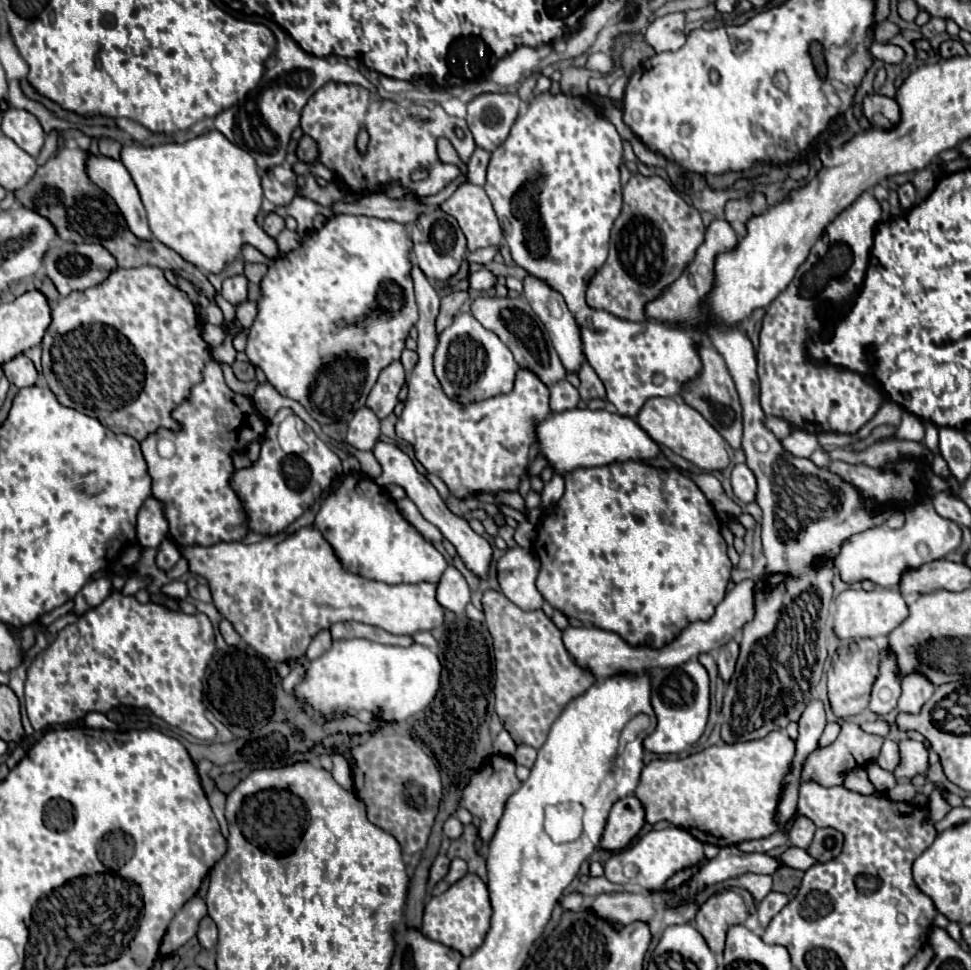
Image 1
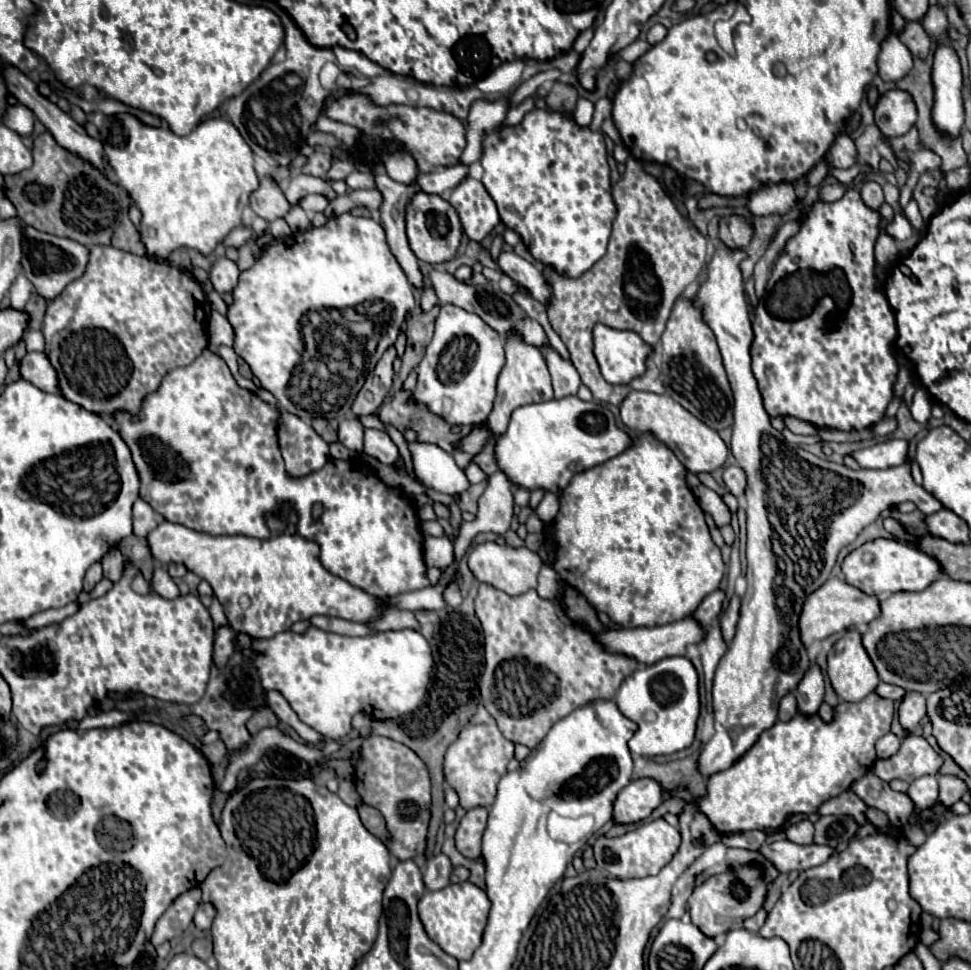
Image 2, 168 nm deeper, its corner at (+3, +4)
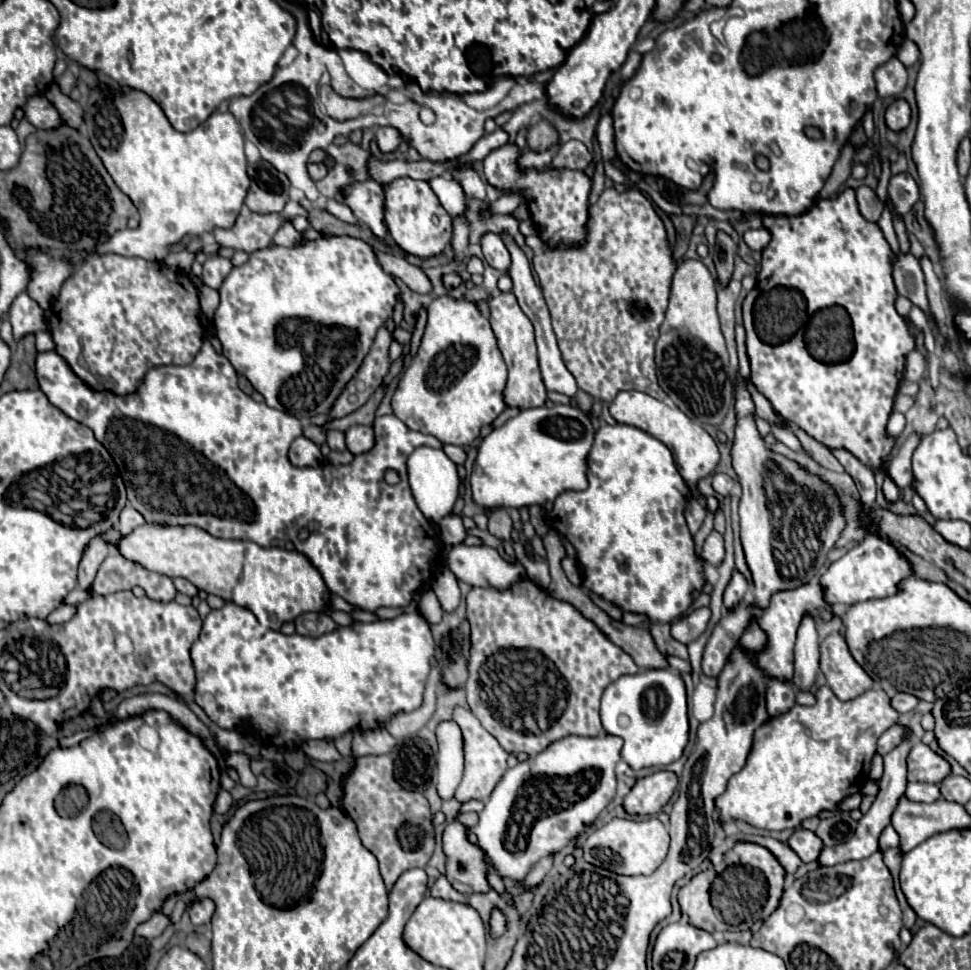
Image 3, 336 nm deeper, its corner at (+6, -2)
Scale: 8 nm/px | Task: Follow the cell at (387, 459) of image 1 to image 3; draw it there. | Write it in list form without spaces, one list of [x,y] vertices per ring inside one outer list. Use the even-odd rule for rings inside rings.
[[[353,425],[345,431],[345,443],[347,443],[347,449],[353,453],[353,455],[359,455],[359,453],[365,453],[373,447],[375,443],[375,437],[373,437],[373,429],[369,425]]]

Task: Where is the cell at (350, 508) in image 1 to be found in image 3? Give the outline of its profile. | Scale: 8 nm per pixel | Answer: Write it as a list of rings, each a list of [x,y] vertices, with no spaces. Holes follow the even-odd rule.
[[[205,339],[201,351],[197,353],[195,361],[189,365],[159,365],[153,367],[145,373],[139,389],[135,393],[129,393],[125,397],[109,393],[109,391],[95,391],[89,389],[89,385],[85,385],[85,381],[81,381],[73,369],[69,369],[69,365],[65,365],[65,359],[57,353],[57,351],[45,351],[37,355],[37,379],[41,385],[41,391],[49,397],[49,401],[61,409],[67,417],[83,423],[85,427],[89,427],[97,441],[101,441],[101,445],[105,445],[105,449],[111,453],[121,479],[125,481],[125,489],[127,489],[127,499],[129,503],[145,517],[147,523],[155,523],[155,525],[195,525],[205,529],[207,533],[211,533],[213,537],[223,537],[223,539],[247,539],[253,541],[261,547],[269,547],[269,543],[273,539],[283,539],[283,541],[291,541],[295,545],[295,549],[305,555],[309,559],[309,563],[321,573],[327,589],[339,597],[343,597],[347,603],[351,603],[353,607],[361,609],[361,611],[375,611],[379,607],[405,607],[411,603],[413,593],[417,593],[419,589],[423,589],[433,575],[437,573],[439,567],[439,557],[441,557],[441,543],[439,543],[439,535],[435,525],[423,517],[423,513],[417,509],[411,489],[409,489],[409,481],[407,481],[407,457],[411,455],[411,451],[415,451],[421,445],[433,447],[433,449],[443,449],[443,443],[437,441],[431,435],[423,435],[419,431],[409,429],[401,419],[397,419],[395,415],[383,415],[383,417],[375,417],[373,421],[373,433],[375,433],[375,445],[369,453],[361,453],[355,455],[355,459],[349,465],[329,465],[325,463],[321,469],[317,467],[293,467],[289,463],[287,451],[289,445],[295,437],[303,435],[301,431],[301,423],[297,417],[281,413],[279,409],[271,409],[265,403],[257,403],[253,401],[249,395],[245,395],[239,385],[237,385],[237,371],[233,373],[233,365],[229,363],[227,357],[219,355],[213,345]],[[385,469],[395,469],[401,477],[401,481],[397,485],[389,485],[383,477]]]

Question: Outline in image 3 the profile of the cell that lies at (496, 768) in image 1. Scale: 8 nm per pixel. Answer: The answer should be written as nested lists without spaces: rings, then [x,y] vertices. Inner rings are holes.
[[[455,707],[453,709],[453,721],[461,727],[463,737],[465,737],[465,773],[463,773],[463,779],[455,791],[455,799],[461,803],[465,803],[469,799],[485,801],[489,797],[489,793],[495,789],[497,781],[507,771],[509,753],[499,745],[499,741],[479,723],[479,719],[469,709]]]

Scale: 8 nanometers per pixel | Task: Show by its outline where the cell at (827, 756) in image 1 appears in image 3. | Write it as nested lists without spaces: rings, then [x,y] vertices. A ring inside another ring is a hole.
[[[825,685],[817,689],[815,697],[815,705],[793,705],[787,713],[767,719],[765,725],[755,731],[745,767],[729,779],[727,791],[715,801],[721,811],[721,821],[743,819],[761,829],[801,827],[803,819],[819,815],[821,811],[833,811],[845,797],[861,791],[869,777],[877,739],[883,731],[897,723],[899,713],[891,707],[891,699],[883,689],[869,689],[851,701],[839,701]]]

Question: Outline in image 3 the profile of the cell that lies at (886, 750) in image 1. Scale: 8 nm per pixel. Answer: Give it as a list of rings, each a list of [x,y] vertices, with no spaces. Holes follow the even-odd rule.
[[[893,725],[889,727],[881,737],[879,737],[879,743],[877,743],[877,753],[879,755],[887,755],[891,749],[895,749],[901,741],[903,741],[903,735],[911,731],[907,725]]]

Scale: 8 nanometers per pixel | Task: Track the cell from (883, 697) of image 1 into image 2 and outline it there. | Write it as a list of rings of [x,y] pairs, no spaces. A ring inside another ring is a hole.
[[[880,683],[876,687],[876,693],[884,699],[890,699],[890,701],[900,701],[904,697],[904,689],[902,687],[894,687],[894,685],[888,685],[888,683]]]

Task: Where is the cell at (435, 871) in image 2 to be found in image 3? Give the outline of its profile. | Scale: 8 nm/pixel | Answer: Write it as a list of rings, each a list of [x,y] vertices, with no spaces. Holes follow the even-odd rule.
[[[439,877],[435,881],[435,885],[431,887],[431,895],[433,897],[439,897],[439,899],[447,899],[447,901],[459,901],[459,903],[467,903],[467,897],[459,891],[455,891],[451,887],[451,883],[445,879],[445,877]]]

